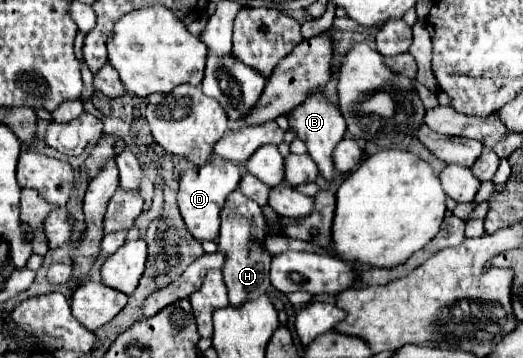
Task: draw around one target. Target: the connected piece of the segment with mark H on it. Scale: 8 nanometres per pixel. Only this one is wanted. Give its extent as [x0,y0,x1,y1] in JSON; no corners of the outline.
[219,189,271,307]

